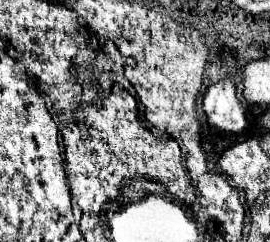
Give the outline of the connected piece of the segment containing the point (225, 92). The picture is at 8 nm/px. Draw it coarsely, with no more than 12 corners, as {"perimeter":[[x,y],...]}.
{"perimeter":[[230,80],[208,88],[204,114],[210,126],[238,134],[246,108]]}

